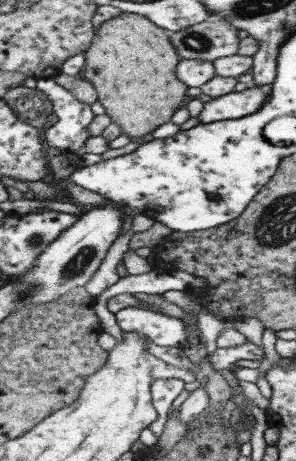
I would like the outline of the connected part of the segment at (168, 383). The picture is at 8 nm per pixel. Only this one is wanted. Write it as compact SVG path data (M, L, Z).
M173 378L157 379L150 383L151 405L155 409L156 418L147 427L157 441L163 431L171 403L181 392L183 385L183 381Z

